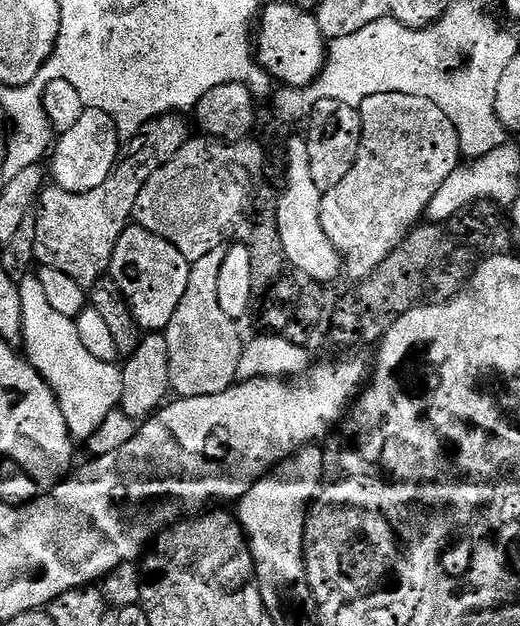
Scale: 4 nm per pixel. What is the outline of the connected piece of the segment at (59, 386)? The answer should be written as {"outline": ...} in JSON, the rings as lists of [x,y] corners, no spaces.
{"outline":[[[35,282],[21,284],[19,288],[21,298],[21,326],[19,335],[25,339],[24,359],[29,361],[31,367],[43,377],[45,385],[53,392],[53,397],[67,422],[69,439],[73,442],[87,442],[93,436],[99,425],[105,421],[107,414],[113,412],[121,398],[121,373],[118,365],[113,365],[108,359],[99,360],[85,352],[75,336],[74,321],[70,317],[51,310],[47,300],[43,298],[40,288]]]}

